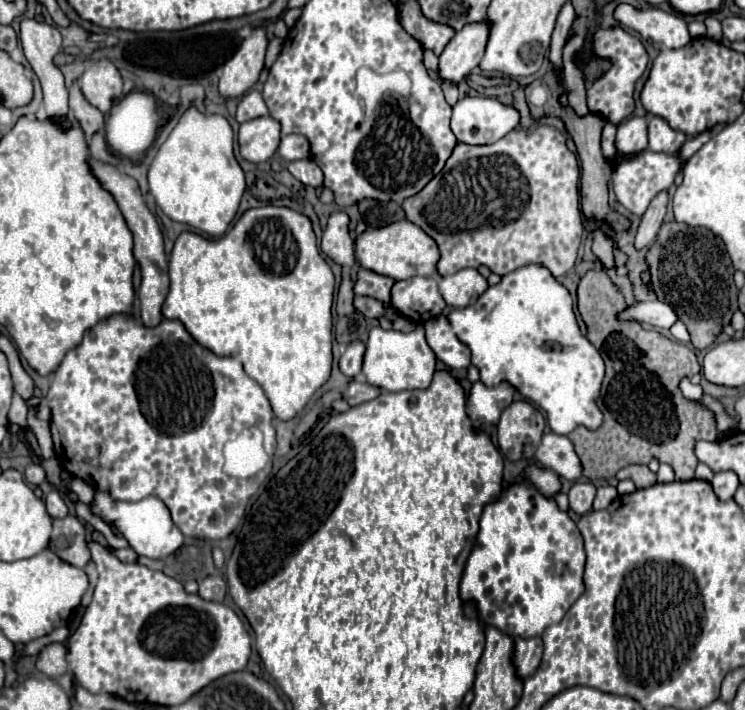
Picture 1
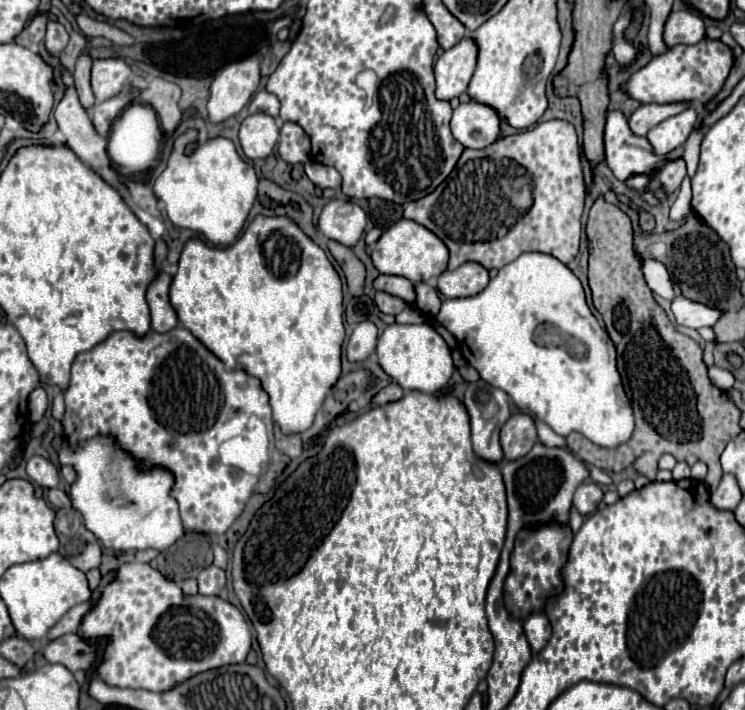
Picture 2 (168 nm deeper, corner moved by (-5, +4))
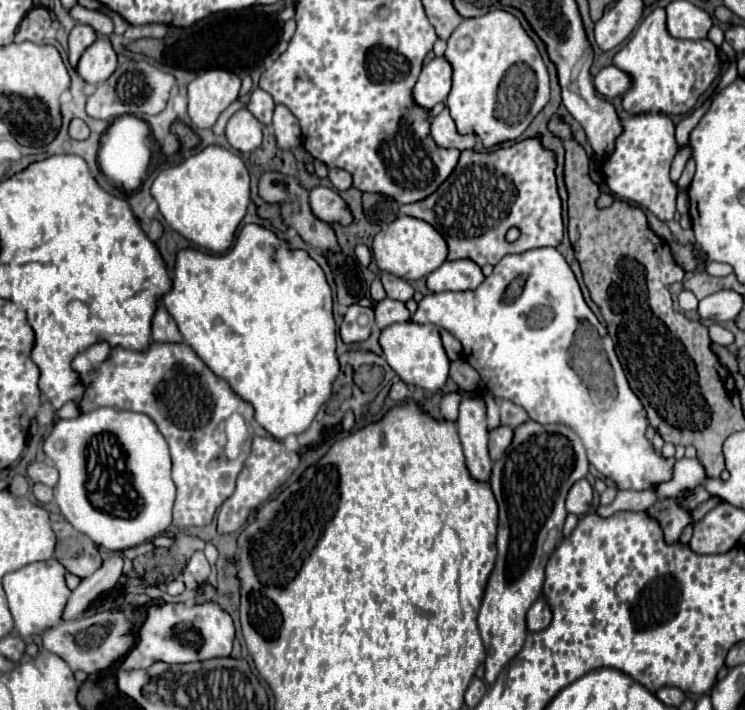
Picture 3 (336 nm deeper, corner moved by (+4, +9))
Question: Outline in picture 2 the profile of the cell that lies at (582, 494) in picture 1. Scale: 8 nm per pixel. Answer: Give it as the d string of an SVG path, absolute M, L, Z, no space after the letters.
M583 482L577 490L575 490L575 496L573 496L573 506L583 514L591 514L597 510L599 502L603 498L603 490L599 484L595 482Z

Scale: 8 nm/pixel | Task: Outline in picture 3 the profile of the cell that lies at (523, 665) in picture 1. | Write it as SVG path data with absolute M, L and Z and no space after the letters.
M544 597L536 599L536 603L530 607L530 611L526 615L526 621L528 621L528 631L540 631L540 629L550 625L552 611L550 611L550 607L548 607Z

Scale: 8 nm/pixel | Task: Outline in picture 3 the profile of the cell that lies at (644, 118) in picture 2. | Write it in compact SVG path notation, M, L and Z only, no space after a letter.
M658 7L638 25L632 39L614 55L614 65L628 73L632 81L630 89L622 95L622 107L628 113L636 115L654 111L684 117L722 73L724 61L710 39L684 41L672 37L666 29L666 11Z

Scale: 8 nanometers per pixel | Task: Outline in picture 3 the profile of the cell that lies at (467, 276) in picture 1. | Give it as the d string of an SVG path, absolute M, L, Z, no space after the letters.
M470 259L446 261L442 267L432 271L426 285L432 293L442 291L474 291L484 281L482 269Z

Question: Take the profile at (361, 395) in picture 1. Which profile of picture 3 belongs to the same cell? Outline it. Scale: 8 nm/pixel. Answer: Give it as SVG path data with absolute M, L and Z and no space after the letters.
M396 381L394 385L392 385L392 389L390 389L390 399L394 399L394 401L406 401L406 397L408 397L408 387L406 387L406 383L404 381Z

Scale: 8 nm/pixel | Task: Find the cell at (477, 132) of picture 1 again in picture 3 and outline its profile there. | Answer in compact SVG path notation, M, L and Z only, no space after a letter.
M444 109L438 117L434 117L430 121L430 131L432 131L432 139L436 141L438 147L456 147L456 149L464 151L464 149L472 149L476 145L474 135L458 135L448 109Z

